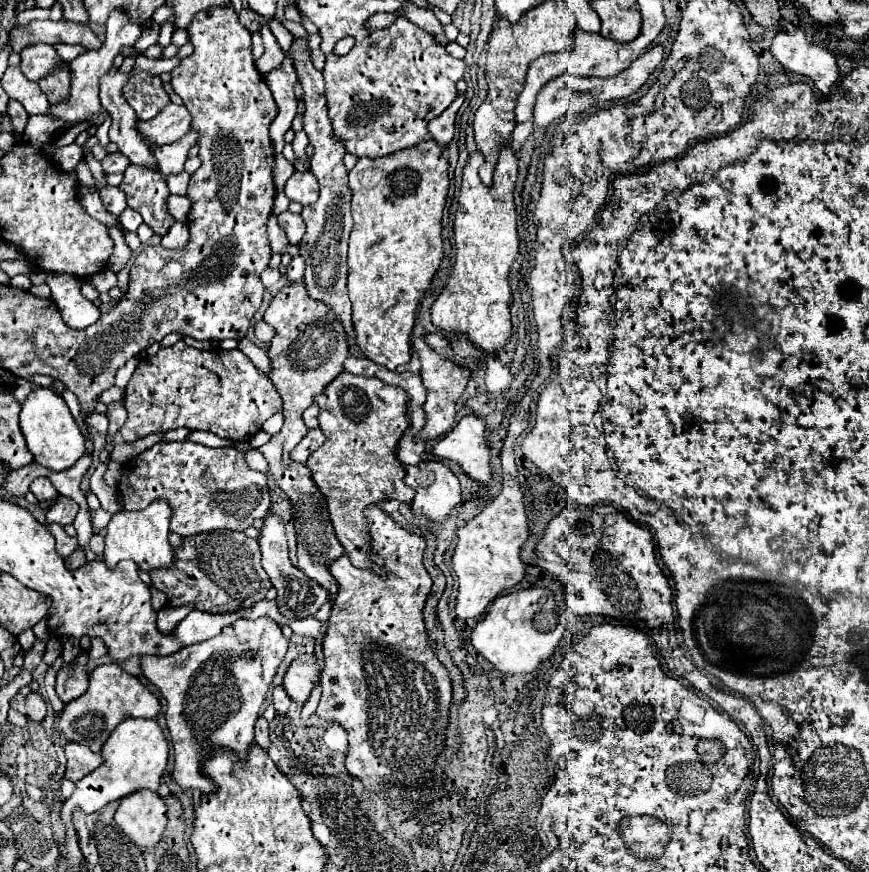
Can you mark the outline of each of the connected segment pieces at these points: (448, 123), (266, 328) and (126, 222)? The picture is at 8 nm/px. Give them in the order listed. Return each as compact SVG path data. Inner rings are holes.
M459 95L439 117L435 117L429 123L429 135L433 141L437 141L439 145L447 145L453 139L453 125L455 125L455 115L459 111L459 107L463 105L465 95Z
M265 321L255 323L253 331L255 331L255 337L257 337L259 341L263 341L263 343L267 343L267 341L271 341L271 339L273 339L273 327L271 327L271 325L267 325Z
M129 207L123 211L123 215L119 217L119 221L121 221L123 229L127 229L127 231L137 231L137 227L143 223L141 215L139 215L139 213L135 213L135 211L133 211L133 209L129 209Z

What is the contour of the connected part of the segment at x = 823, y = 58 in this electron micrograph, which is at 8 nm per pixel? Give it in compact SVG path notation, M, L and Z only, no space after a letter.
M779 31L773 37L769 51L785 69L809 77L823 95L829 93L831 85L839 77L833 53L811 45L803 31Z

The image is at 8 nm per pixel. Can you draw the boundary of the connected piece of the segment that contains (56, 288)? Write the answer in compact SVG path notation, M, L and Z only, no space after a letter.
M49 273L45 283L51 289L51 297L57 303L63 321L73 329L87 329L101 317L99 309L81 295L81 281L63 273Z

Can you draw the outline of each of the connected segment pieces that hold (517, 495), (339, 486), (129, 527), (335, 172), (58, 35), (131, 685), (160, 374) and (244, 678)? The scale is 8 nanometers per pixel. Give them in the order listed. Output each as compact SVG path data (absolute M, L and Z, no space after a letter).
M509 425L507 439L504 439L501 449L501 467L504 478L501 493L475 519L471 519L465 527L457 531L453 571L459 579L455 609L457 609L457 617L461 619L483 615L495 597L515 587L525 575L525 565L521 561L521 547L529 539L529 527L527 527L527 513L523 505L523 491L517 483L519 469L515 465L515 449L513 449L515 437L519 437L523 429L525 427L521 425L519 427Z
M341 373L321 395L315 397L315 401L321 409L319 427L327 441L305 465L313 471L313 481L327 499L337 539L345 547L351 563L357 569L385 577L387 571L371 561L373 547L363 511L379 501L395 499L411 503L415 497L415 491L403 483L405 467L397 461L397 443L411 425L409 415L405 413L407 393L401 387L385 385L375 377L369 379Z
M155 501L147 505L143 511L119 511L113 515L113 519L107 525L105 533L105 553L103 561L111 569L123 559L131 559L139 565L143 571L159 569L159 567L171 567L173 563L173 547L167 541L169 535L169 519L171 519L171 507L167 501Z
M295 39L291 47L291 57L295 61L297 75L303 83L303 103L305 103L305 115L303 115L303 131L309 137L309 143L315 147L315 153L311 157L311 173L319 181L319 199L311 207L303 207L303 221L307 225L307 233L299 245L301 255L305 259L305 277L303 285L307 287L307 293L315 301L321 301L329 307L329 313L335 315L335 321L343 325L343 331L349 339L349 351L353 357L363 357L355 343L353 323L351 323L351 301L347 295L347 241L353 227L351 219L351 189L347 175L349 171L343 165L345 157L345 145L339 141L333 133L331 121L327 117L327 103L325 103L325 89L323 89L323 75L313 67L309 55L305 53L307 43L303 39Z
M65 19L53 23L53 21L33 21L29 23L29 29L15 29L11 33L11 45L13 51L19 53L23 47L33 43L71 43L71 45L83 45L87 51L99 49L101 41L87 25L69 23Z
M109 663L109 665L99 665L89 675L89 689L85 695L65 705L59 719L59 731L69 741L87 745L91 751L99 753L103 743L109 739L109 735L121 721L129 717L151 719L151 717L157 717L159 711L161 711L159 699L145 685L141 685L137 677L125 673L119 665Z
M177 341L171 347L161 347L159 353L155 353L153 357L145 357L139 363L137 371L125 387L123 403L127 409L127 421L121 427L121 435L127 443L147 437L151 433L165 433L179 427L187 427L193 431L211 431L217 437L231 441L249 441L257 431L261 431L261 425L271 415L281 411L281 399L271 379L261 373L239 349L199 351L187 347L183 341Z
M259 617L255 621L251 619L237 619L233 625L225 627L221 635L215 639L209 639L207 643L195 643L191 647L183 647L181 651L167 655L167 657L141 657L141 667L145 677L161 691L161 695L167 699L167 727L171 733L173 749L175 749L175 765L173 765L173 781L187 791L201 791L211 793L215 791L215 783L203 775L203 763L211 757L211 753L217 747L229 749L237 753L241 761L247 759L249 747L253 745L253 727L255 721L261 715L263 701L267 695L267 689L285 659L289 641L283 637L281 627L269 619Z

